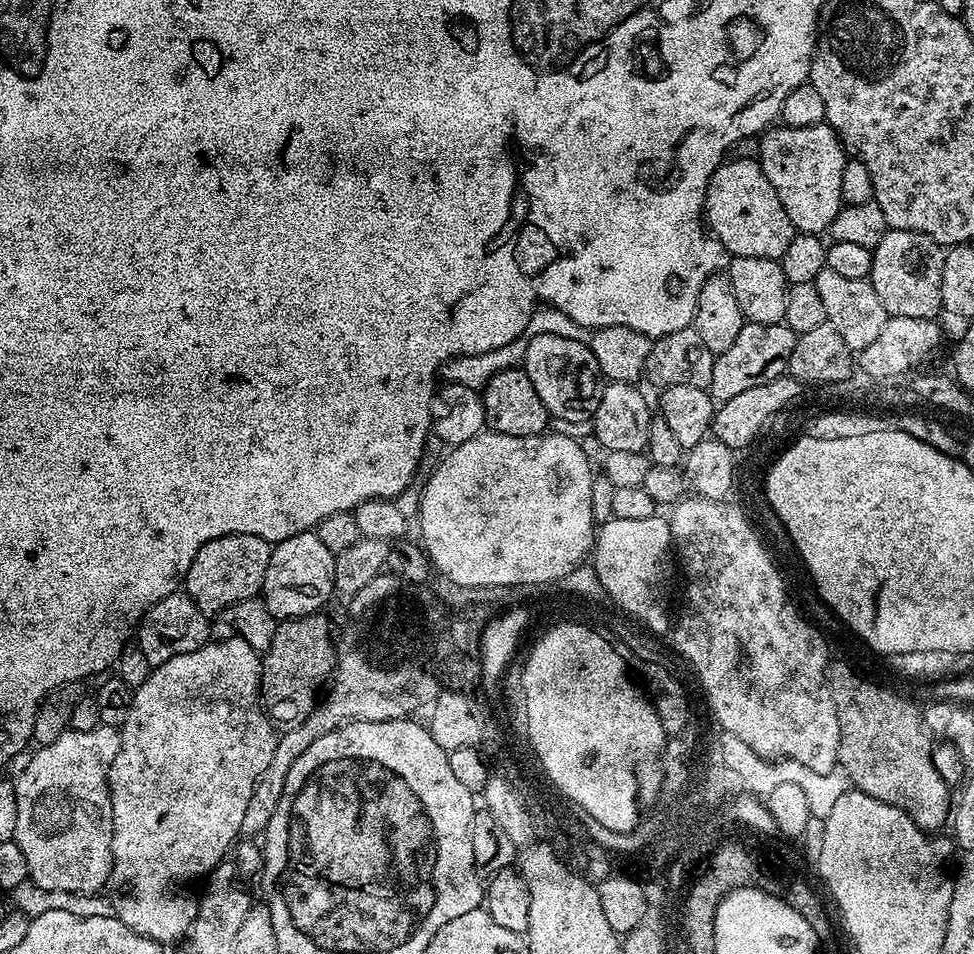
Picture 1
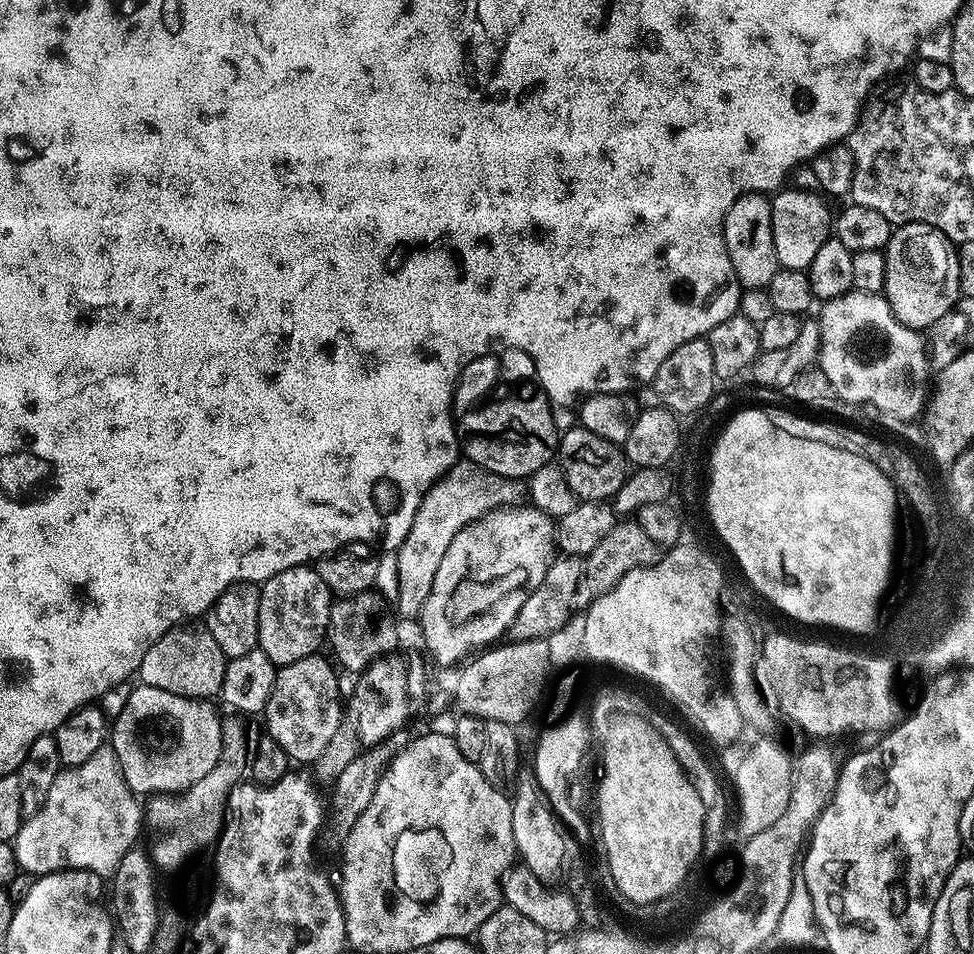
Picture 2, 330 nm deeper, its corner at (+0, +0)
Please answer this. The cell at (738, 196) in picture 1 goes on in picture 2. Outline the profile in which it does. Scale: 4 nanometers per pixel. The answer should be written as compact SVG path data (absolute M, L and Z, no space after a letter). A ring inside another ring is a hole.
M761 192L740 196L724 219L724 237L730 262L741 289L767 288L770 278L779 270L778 254L774 254L774 226L772 225L772 201Z

